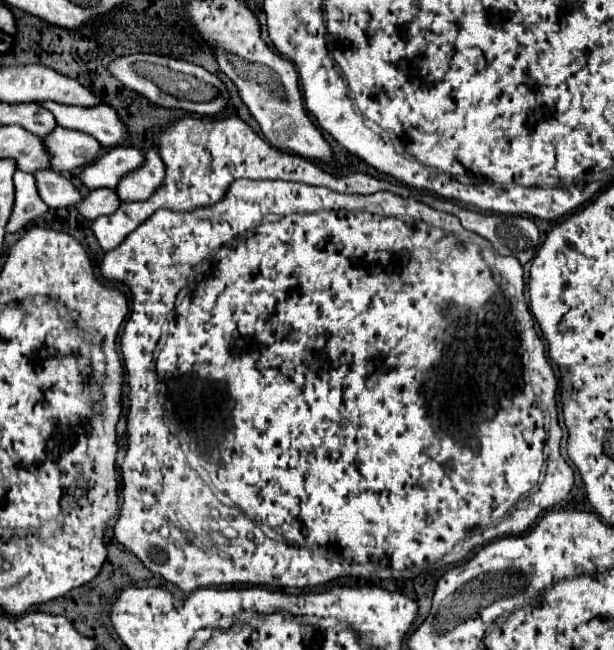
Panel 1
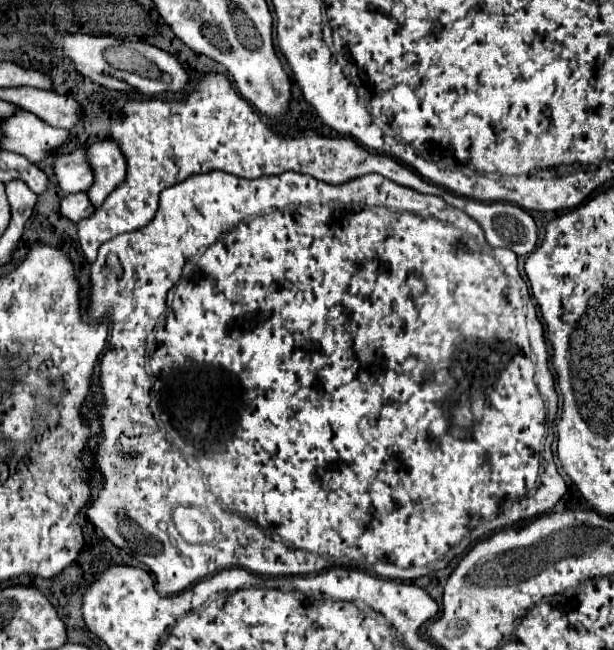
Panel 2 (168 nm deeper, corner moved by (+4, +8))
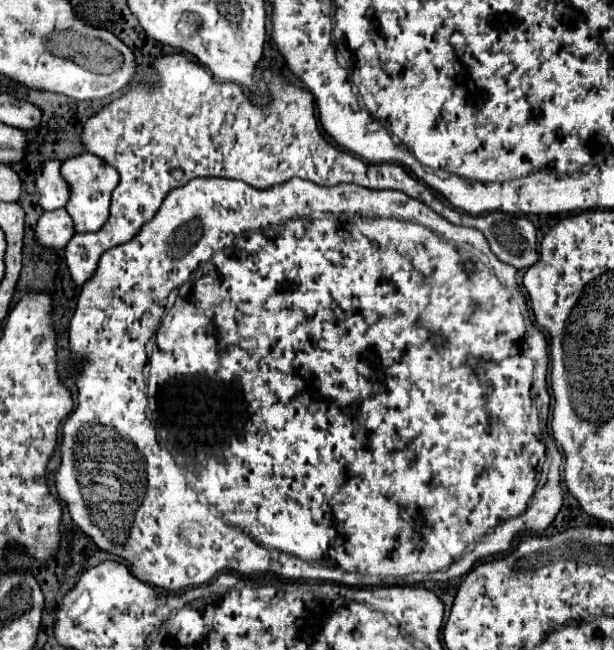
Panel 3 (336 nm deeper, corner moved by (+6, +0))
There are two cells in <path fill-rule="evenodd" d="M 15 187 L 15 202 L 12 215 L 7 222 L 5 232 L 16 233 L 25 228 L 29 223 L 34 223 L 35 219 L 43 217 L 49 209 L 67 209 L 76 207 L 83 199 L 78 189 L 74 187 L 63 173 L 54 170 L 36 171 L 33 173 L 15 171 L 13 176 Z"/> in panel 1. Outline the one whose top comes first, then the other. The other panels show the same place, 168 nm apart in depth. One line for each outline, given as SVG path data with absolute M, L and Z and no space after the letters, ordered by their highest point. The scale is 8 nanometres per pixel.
M49 169L33 172L33 176L36 179L38 195L49 209L76 207L83 199L78 189L63 176L63 173Z
M15 171L13 176L15 187L15 202L12 215L7 222L5 232L16 233L25 228L29 223L34 223L35 219L43 217L49 207L38 195L36 179L33 173Z

